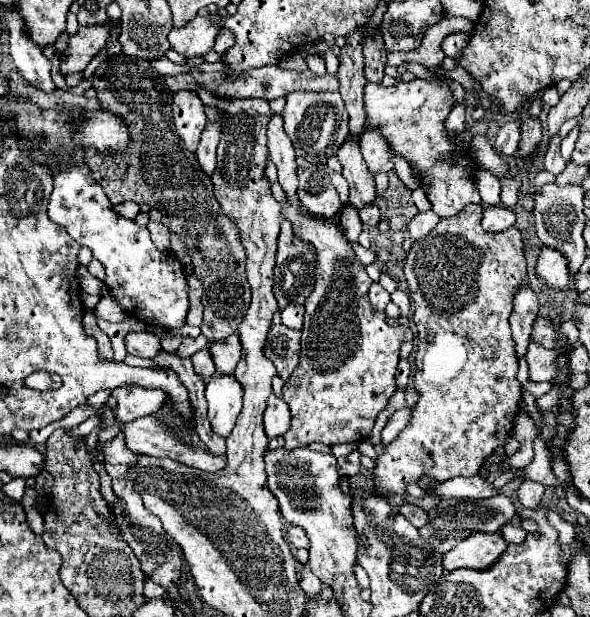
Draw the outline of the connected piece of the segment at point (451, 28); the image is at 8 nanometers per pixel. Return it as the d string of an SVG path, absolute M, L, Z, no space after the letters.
M441 18L441 22L433 24L433 28L425 30L423 44L413 52L387 52L387 64L401 66L403 62L419 62L427 68L441 68L445 54L441 52L441 40L451 32L473 32L473 20L467 18Z

